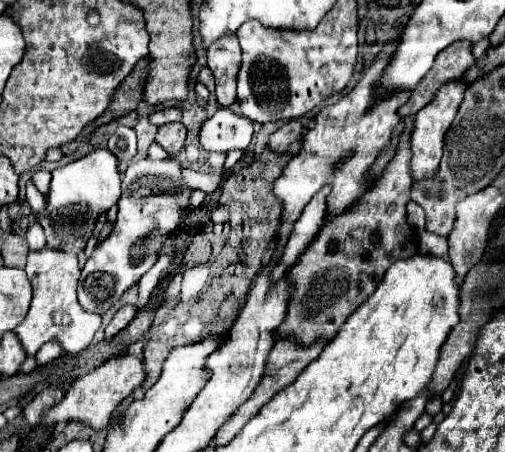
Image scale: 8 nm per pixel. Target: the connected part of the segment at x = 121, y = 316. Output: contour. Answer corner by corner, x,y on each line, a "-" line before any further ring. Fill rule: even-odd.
133,305
121,307
121,309
115,313
115,317
111,319
111,323
105,327
105,339
113,339
121,329
125,329
125,327
133,321
135,313
137,313
137,311
135,311

